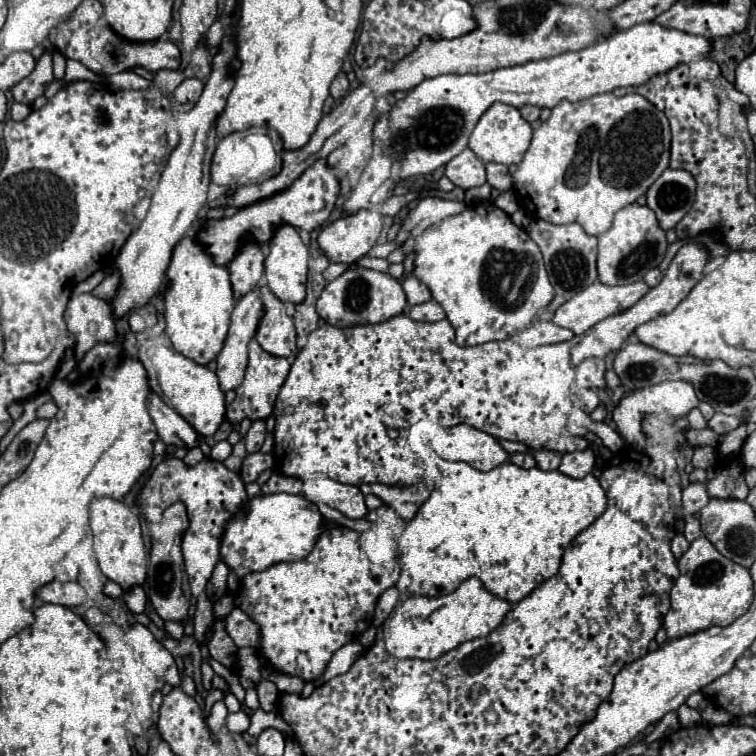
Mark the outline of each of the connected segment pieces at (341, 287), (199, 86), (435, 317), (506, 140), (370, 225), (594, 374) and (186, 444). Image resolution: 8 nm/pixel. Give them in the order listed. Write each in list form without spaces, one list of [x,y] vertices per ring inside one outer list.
[[[357,268],[357,270],[343,272],[339,278],[335,278],[333,282],[325,286],[325,290],[321,292],[317,300],[317,314],[329,324],[345,328],[345,326],[355,326],[355,324],[385,322],[401,314],[405,304],[407,304],[407,298],[399,280],[377,270]]]
[[[185,78],[173,92],[175,102],[185,104],[185,102],[197,102],[203,92],[203,82],[197,78]]]
[[[429,300],[425,304],[413,306],[411,312],[409,312],[409,318],[411,320],[421,320],[421,322],[439,322],[439,320],[445,318],[445,312],[435,300]]]
[[[495,102],[477,122],[471,138],[469,148],[483,160],[483,162],[499,162],[499,164],[519,164],[523,154],[527,152],[531,142],[531,126],[521,118],[515,106]]]
[[[359,210],[325,226],[317,238],[329,262],[353,264],[363,258],[381,234],[381,214]]]
[[[585,358],[575,372],[575,384],[583,388],[605,388],[603,358]]]
[[[151,392],[147,400],[149,400],[149,406],[147,406],[149,416],[157,428],[159,438],[165,444],[173,444],[173,446],[187,448],[187,450],[191,450],[199,444],[199,434],[171,406],[167,406],[161,400],[161,396]]]

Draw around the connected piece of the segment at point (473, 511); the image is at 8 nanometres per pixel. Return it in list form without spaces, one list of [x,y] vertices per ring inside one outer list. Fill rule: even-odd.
[[[441,458],[435,460],[441,478],[431,496],[407,522],[403,536],[397,542],[397,562],[401,566],[401,574],[395,586],[399,592],[429,598],[445,596],[457,590],[463,580],[477,576],[489,592],[511,604],[517,604],[541,582],[557,574],[561,556],[569,542],[591,526],[591,522],[595,522],[607,508],[607,496],[593,474],[577,480],[561,474],[559,470],[545,472],[537,466],[525,470],[513,462],[503,462],[489,472],[479,472],[465,462],[449,462]]]

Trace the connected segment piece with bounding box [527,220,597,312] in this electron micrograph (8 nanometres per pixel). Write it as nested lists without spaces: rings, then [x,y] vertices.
[[[533,220],[527,226],[527,232],[543,252],[545,268],[547,268],[549,280],[555,288],[555,298],[545,308],[547,312],[555,312],[563,302],[567,302],[571,296],[585,290],[589,284],[593,284],[597,280],[597,266],[595,266],[597,238],[589,236],[581,228],[581,224],[551,224],[547,220]]]

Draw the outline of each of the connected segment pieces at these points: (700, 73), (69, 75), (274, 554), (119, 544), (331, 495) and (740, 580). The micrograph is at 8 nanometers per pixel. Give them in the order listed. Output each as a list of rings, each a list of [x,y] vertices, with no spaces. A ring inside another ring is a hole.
[[[703,58],[703,60],[697,60],[697,62],[689,62],[689,74],[691,74],[693,78],[713,80],[713,78],[717,78],[721,72],[719,72],[717,62]]]
[[[67,60],[67,70],[65,70],[65,80],[67,82],[77,82],[77,80],[89,80],[89,82],[99,82],[101,76],[83,66],[77,60]]]
[[[269,494],[257,496],[247,506],[247,516],[239,512],[225,526],[225,534],[221,538],[221,558],[223,562],[235,570],[239,578],[249,572],[259,572],[277,562],[295,562],[305,558],[319,534],[325,528],[325,518],[321,516],[315,502],[309,502],[303,496],[293,494]]]
[[[95,498],[89,508],[89,530],[93,534],[93,550],[99,568],[109,580],[117,582],[123,590],[145,582],[147,550],[141,536],[141,524],[139,516],[133,514],[125,502],[113,498]]]
[[[315,478],[311,482],[311,496],[315,496],[319,502],[339,510],[347,518],[363,518],[367,514],[365,498],[357,486],[341,484],[331,478]]]
[[[705,536],[693,540],[689,550],[679,558],[679,572],[671,590],[671,610],[663,620],[669,638],[695,634],[709,626],[729,626],[745,614],[753,602],[753,580],[749,570],[719,554]]]

